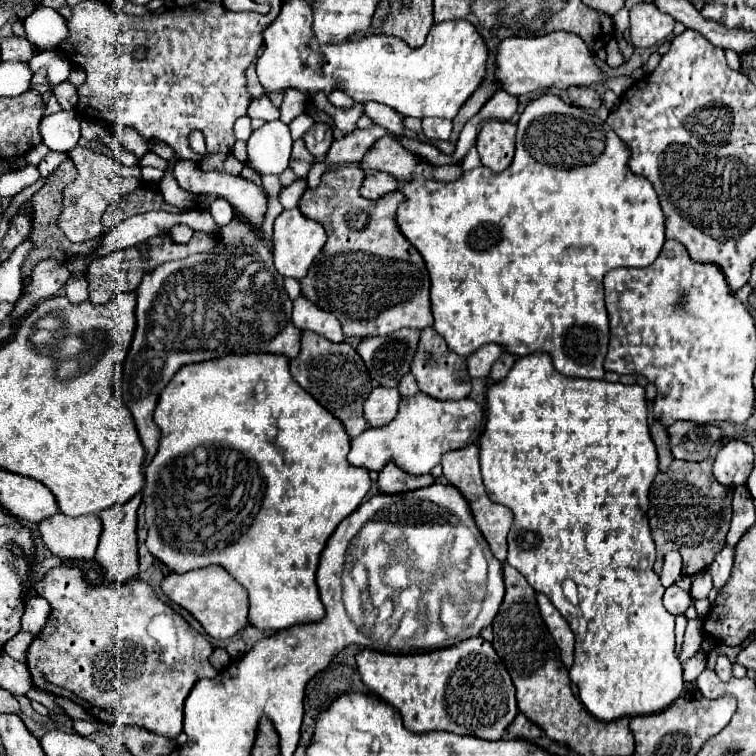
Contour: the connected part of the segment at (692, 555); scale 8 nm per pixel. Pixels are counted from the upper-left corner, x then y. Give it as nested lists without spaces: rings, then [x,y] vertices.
[[[721,442],[713,446],[713,456],[703,462],[673,460],[669,470],[665,474],[657,474],[651,484],[647,518],[657,546],[657,560],[653,566],[657,574],[663,566],[663,556],[671,550],[677,550],[683,556],[683,574],[693,576],[705,570],[713,556],[725,546],[725,534],[731,520],[733,488],[727,488],[713,478],[711,466],[719,448]]]

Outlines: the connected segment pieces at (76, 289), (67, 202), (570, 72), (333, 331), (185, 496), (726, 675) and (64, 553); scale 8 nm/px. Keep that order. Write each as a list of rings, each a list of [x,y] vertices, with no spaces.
[[[73,274],[65,286],[67,290],[67,298],[73,302],[73,304],[79,304],[83,300],[87,300],[87,280],[83,274]]]
[[[77,144],[71,152],[69,158],[73,160],[77,168],[75,180],[63,190],[63,212],[59,214],[59,228],[65,232],[65,236],[71,242],[83,242],[83,240],[93,240],[103,234],[103,224],[101,224],[101,214],[105,208],[131,192],[141,184],[141,170],[139,166],[125,166],[119,160],[113,160],[109,156],[103,156],[99,152],[89,150],[87,146]]]
[[[551,32],[533,38],[507,38],[497,46],[495,82],[499,84],[499,90],[505,90],[511,96],[529,94],[541,88],[567,90],[569,86],[591,86],[603,78],[593,58],[595,56],[589,52],[587,44],[569,32]]]
[[[303,296],[293,302],[293,324],[299,330],[317,332],[329,338],[331,342],[345,342],[345,334],[341,330],[339,320],[331,316],[331,312],[323,312],[315,308],[315,304],[311,304],[309,300],[303,300]]]
[[[229,354],[221,358],[211,358],[207,362],[199,364],[187,364],[177,370],[177,374],[171,378],[171,382],[165,386],[165,390],[159,394],[159,404],[155,410],[155,424],[161,428],[161,444],[159,450],[149,464],[145,478],[145,520],[149,526],[147,534],[147,548],[149,552],[161,560],[165,566],[169,566],[177,574],[185,574],[195,568],[205,568],[211,564],[223,566],[239,584],[243,584],[249,592],[249,620],[253,626],[261,630],[283,630],[293,624],[307,624],[317,622],[321,616],[325,616],[325,608],[321,604],[317,584],[315,584],[315,572],[319,566],[321,550],[325,548],[329,536],[335,532],[339,522],[347,518],[365,498],[371,480],[369,472],[363,468],[355,468],[347,462],[349,442],[351,438],[343,430],[343,424],[335,420],[317,400],[305,392],[299,384],[295,384],[291,372],[289,372],[289,358],[279,354]]]
[[[721,656],[721,658],[717,660],[717,664],[715,664],[715,674],[717,674],[721,680],[729,680],[729,678],[731,678],[731,662],[729,662],[725,656]]]
[[[59,512],[39,522],[39,536],[59,558],[91,560],[101,536],[101,520],[97,514],[69,518]]]

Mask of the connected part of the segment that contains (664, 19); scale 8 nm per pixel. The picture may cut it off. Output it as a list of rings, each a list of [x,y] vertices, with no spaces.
[[[639,2],[631,8],[631,42],[635,48],[649,48],[665,40],[673,32],[675,20],[655,8],[655,4]]]

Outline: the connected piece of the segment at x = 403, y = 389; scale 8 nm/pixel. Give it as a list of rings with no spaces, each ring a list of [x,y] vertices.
[[[407,374],[407,376],[403,376],[403,380],[399,382],[397,390],[399,390],[399,394],[401,394],[403,398],[417,394],[417,392],[419,392],[419,388],[417,388],[417,380],[415,380],[415,376],[413,376],[413,374]]]

